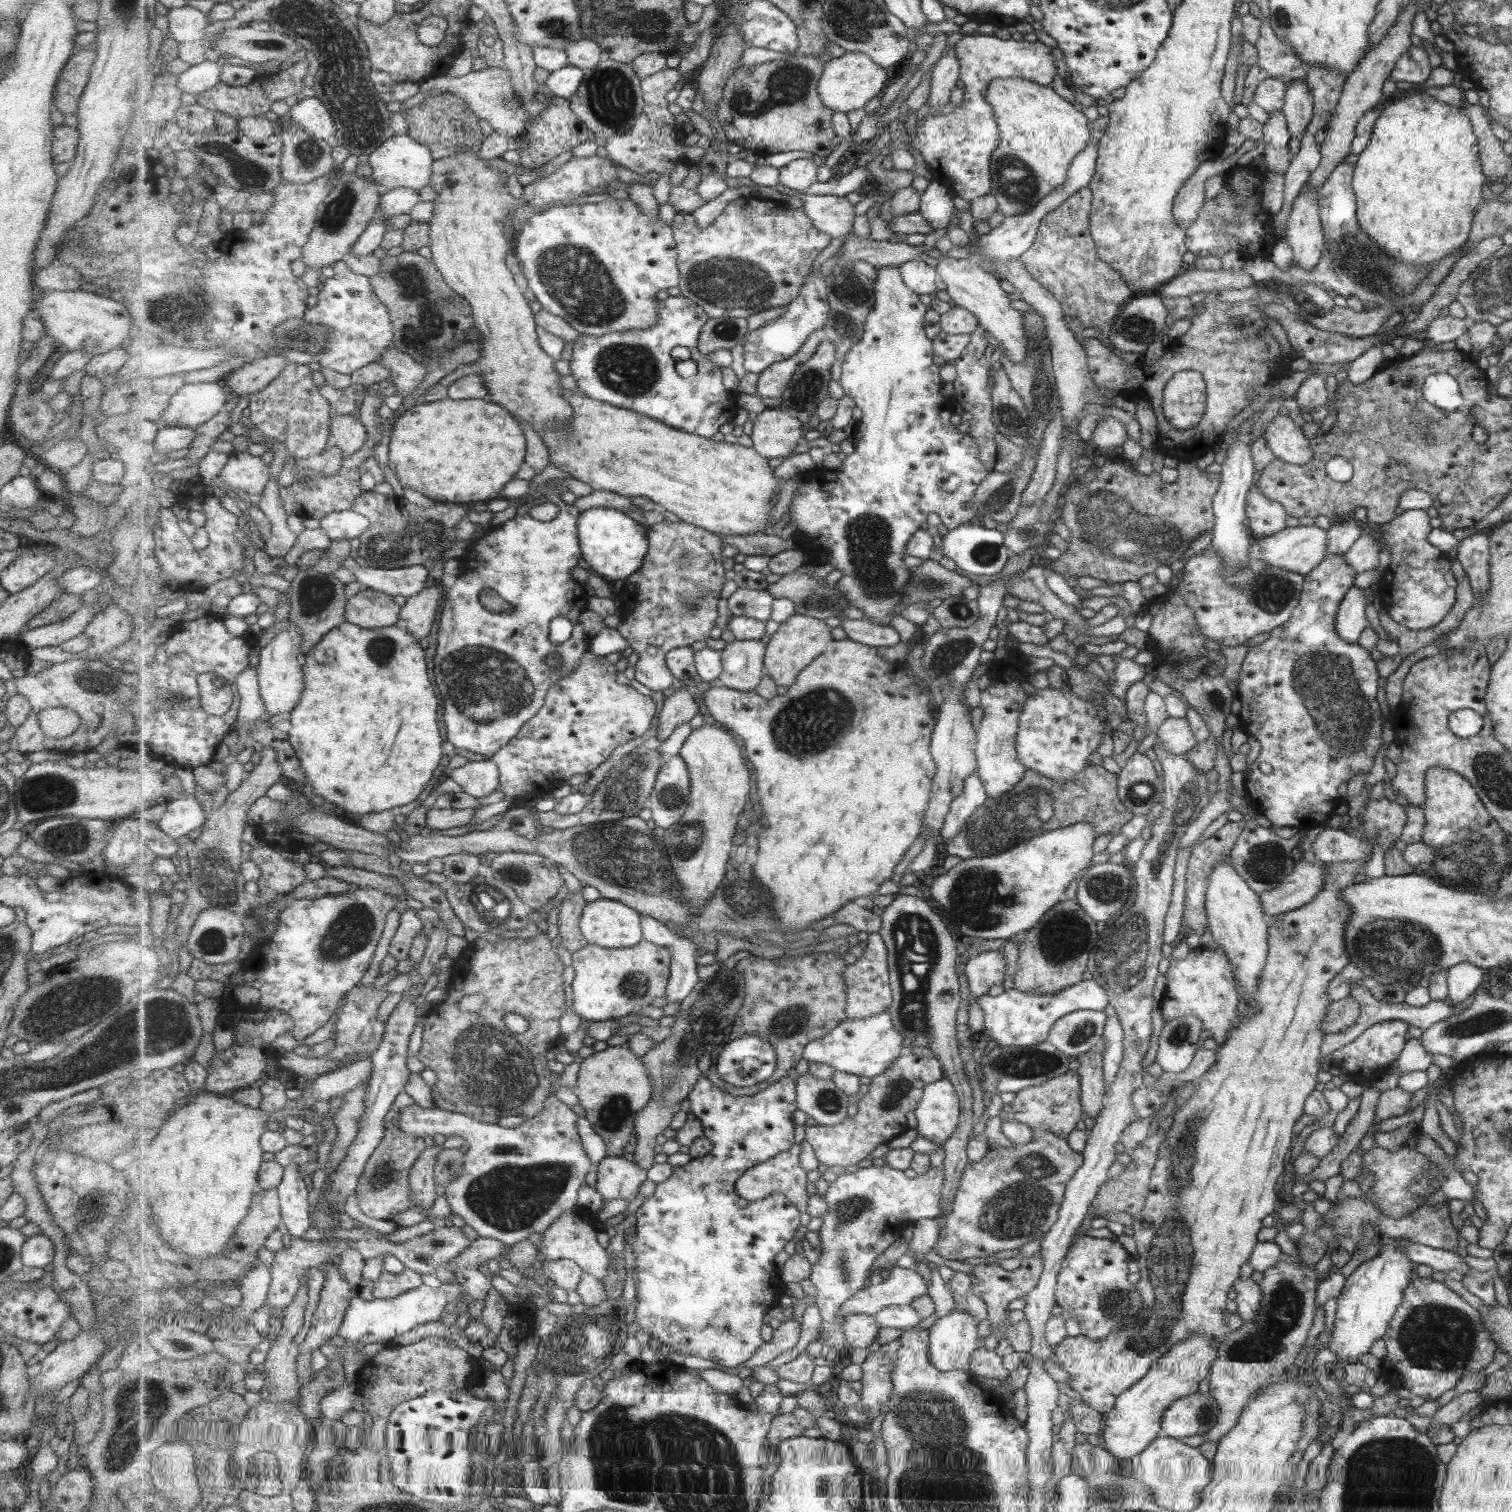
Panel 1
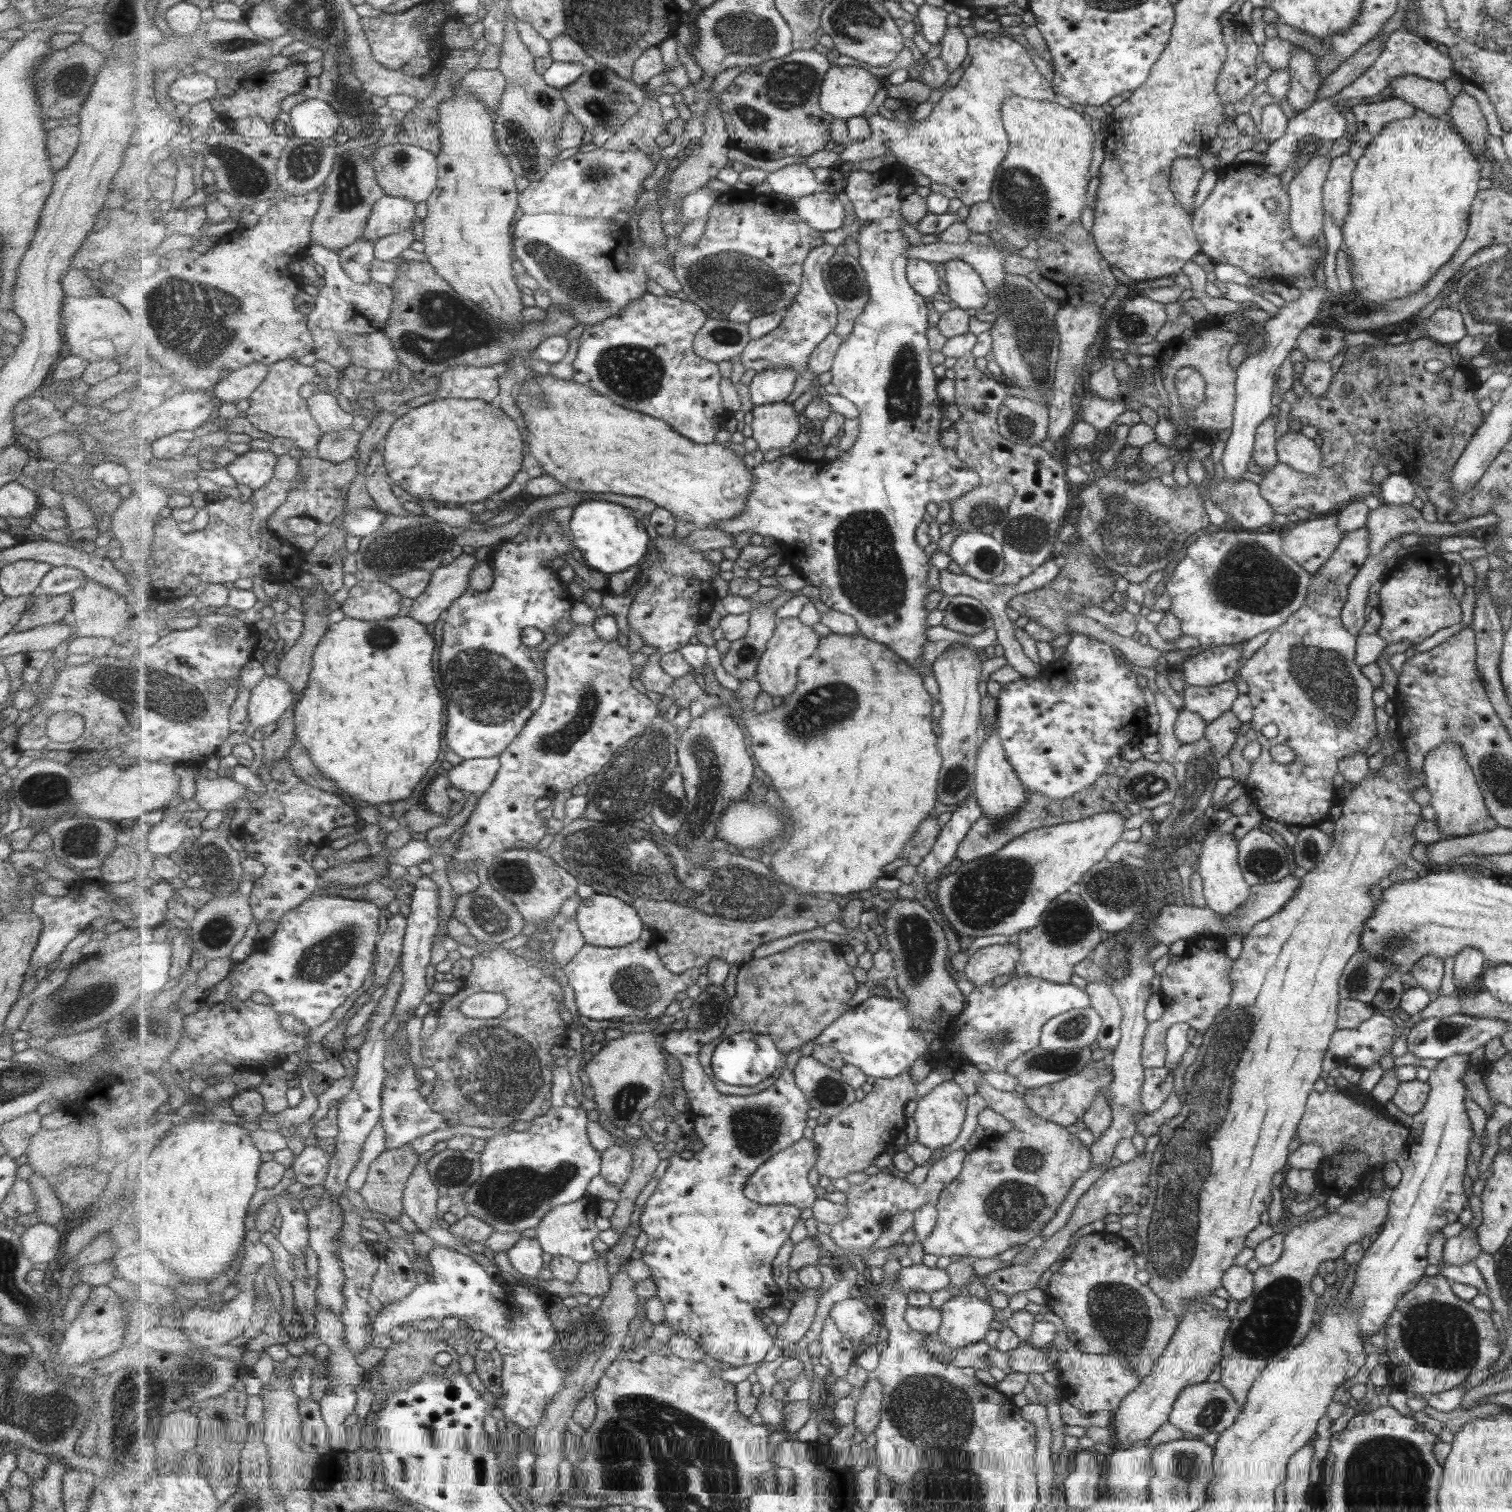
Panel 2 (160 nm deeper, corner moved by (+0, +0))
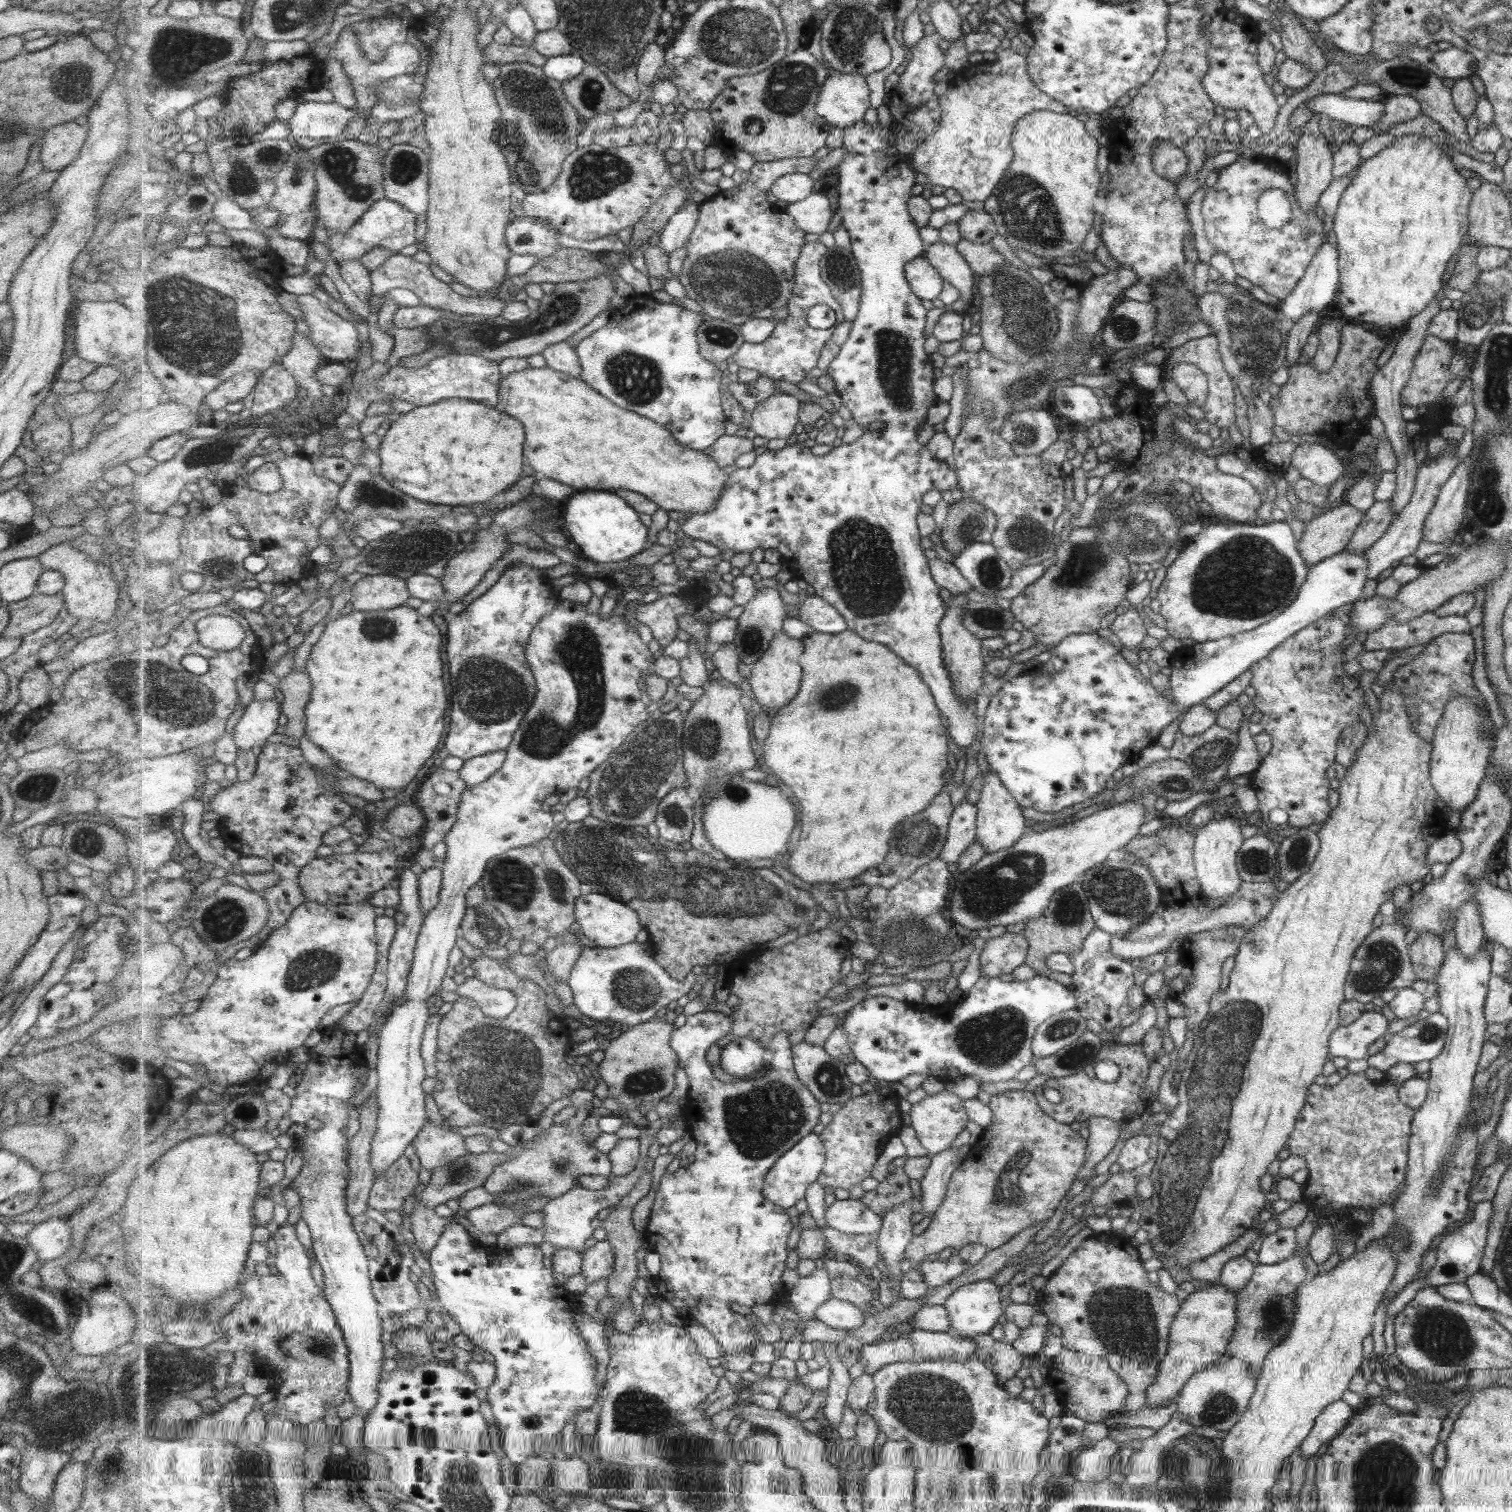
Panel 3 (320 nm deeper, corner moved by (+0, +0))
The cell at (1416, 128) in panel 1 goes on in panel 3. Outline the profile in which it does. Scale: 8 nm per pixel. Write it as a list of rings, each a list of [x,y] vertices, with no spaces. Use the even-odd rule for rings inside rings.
[[[1404,135],[1395,138],[1393,143],[1381,152],[1377,152],[1375,156],[1363,159],[1359,166],[1353,170],[1353,176],[1349,186],[1341,194],[1333,216],[1332,230],[1336,236],[1340,285],[1336,294],[1337,306],[1339,312],[1347,319],[1353,318],[1353,320],[1367,322],[1367,324],[1373,324],[1373,326],[1379,326],[1379,328],[1395,330],[1395,328],[1407,325],[1412,317],[1423,312],[1428,306],[1428,302],[1433,300],[1436,293],[1440,291],[1441,277],[1443,271],[1447,268],[1447,262],[1455,252],[1459,251],[1459,244],[1461,244],[1465,232],[1468,232],[1467,204],[1472,200],[1472,196],[1469,194],[1467,186],[1465,186],[1465,180],[1455,172],[1451,158],[1444,153],[1444,149],[1436,146],[1435,140],[1428,137],[1420,139],[1419,136]]]

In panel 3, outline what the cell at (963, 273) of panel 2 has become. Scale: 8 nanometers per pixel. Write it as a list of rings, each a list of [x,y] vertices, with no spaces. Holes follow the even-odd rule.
[[[939,240],[927,247],[924,256],[933,267],[937,268],[941,278],[956,288],[959,297],[970,305],[978,277],[973,275],[972,268],[956,250],[956,246]]]

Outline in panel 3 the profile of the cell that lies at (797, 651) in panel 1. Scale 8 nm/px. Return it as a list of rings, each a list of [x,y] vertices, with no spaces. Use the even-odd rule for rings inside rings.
[[[780,632],[769,647],[769,650],[754,664],[748,678],[756,700],[762,707],[785,708],[799,693],[802,687],[804,670],[800,658],[804,654],[804,639],[791,639],[785,632]]]

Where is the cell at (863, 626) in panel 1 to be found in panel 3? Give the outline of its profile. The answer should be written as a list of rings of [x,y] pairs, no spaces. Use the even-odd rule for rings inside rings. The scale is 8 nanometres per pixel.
[[[816,593],[805,598],[797,618],[823,634],[839,634],[849,629],[845,616]]]

